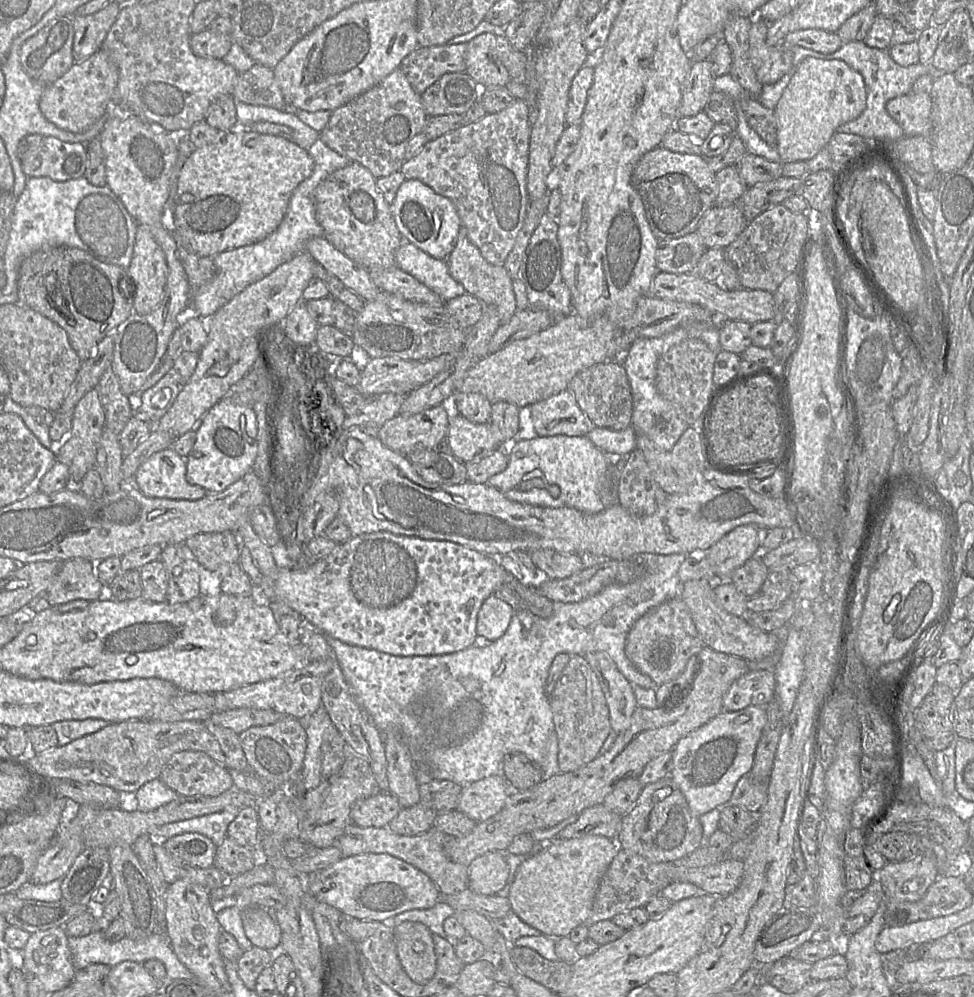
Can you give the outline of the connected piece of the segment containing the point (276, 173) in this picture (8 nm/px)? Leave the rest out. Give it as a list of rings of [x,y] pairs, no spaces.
[[[238,127],[220,133],[220,139],[196,149],[184,163],[178,176],[176,195],[169,199],[166,226],[179,234],[197,255],[215,255],[259,242],[276,230],[286,213],[290,196],[300,182],[312,173],[313,159],[308,151],[281,136],[260,134]]]

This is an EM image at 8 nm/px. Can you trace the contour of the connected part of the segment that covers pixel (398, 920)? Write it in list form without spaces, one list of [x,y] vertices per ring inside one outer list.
[[[440,900],[434,907],[429,909],[413,909],[400,913],[394,917],[384,920],[385,926],[395,927],[405,921],[420,922],[438,936],[449,939],[444,932],[443,923],[445,919],[455,914],[455,910],[445,901]]]

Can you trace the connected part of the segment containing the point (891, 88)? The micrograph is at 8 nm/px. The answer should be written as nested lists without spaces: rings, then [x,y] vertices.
[[[784,41],[782,45],[791,49],[793,53],[793,65],[791,69],[776,83],[763,85],[761,94],[758,98],[762,105],[772,110],[776,107],[777,102],[779,101],[784,89],[789,84],[798,65],[806,57],[842,60],[863,76],[867,98],[864,111],[857,118],[839,126],[837,128],[837,132],[853,133],[868,139],[881,138],[888,144],[902,138],[904,136],[904,132],[899,124],[887,112],[885,107],[887,101],[891,98],[911,92],[912,85],[920,76],[930,74],[935,78],[938,76],[938,72],[940,72],[930,62],[917,62],[909,66],[901,66],[891,58],[888,49],[869,47],[863,41],[850,41],[843,43],[838,50],[830,54],[823,54],[798,45],[790,46],[785,44]]]

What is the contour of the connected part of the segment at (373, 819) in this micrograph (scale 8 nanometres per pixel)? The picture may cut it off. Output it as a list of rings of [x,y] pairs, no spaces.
[[[389,792],[360,800],[354,804],[350,812],[351,822],[362,828],[384,828],[402,810],[397,798]]]

